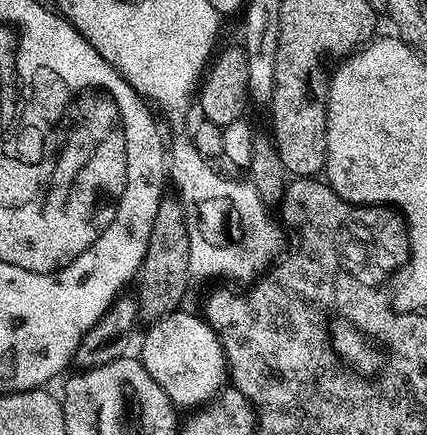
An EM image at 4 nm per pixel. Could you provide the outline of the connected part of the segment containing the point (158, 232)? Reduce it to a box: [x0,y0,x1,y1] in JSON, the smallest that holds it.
[136,196,190,323]

